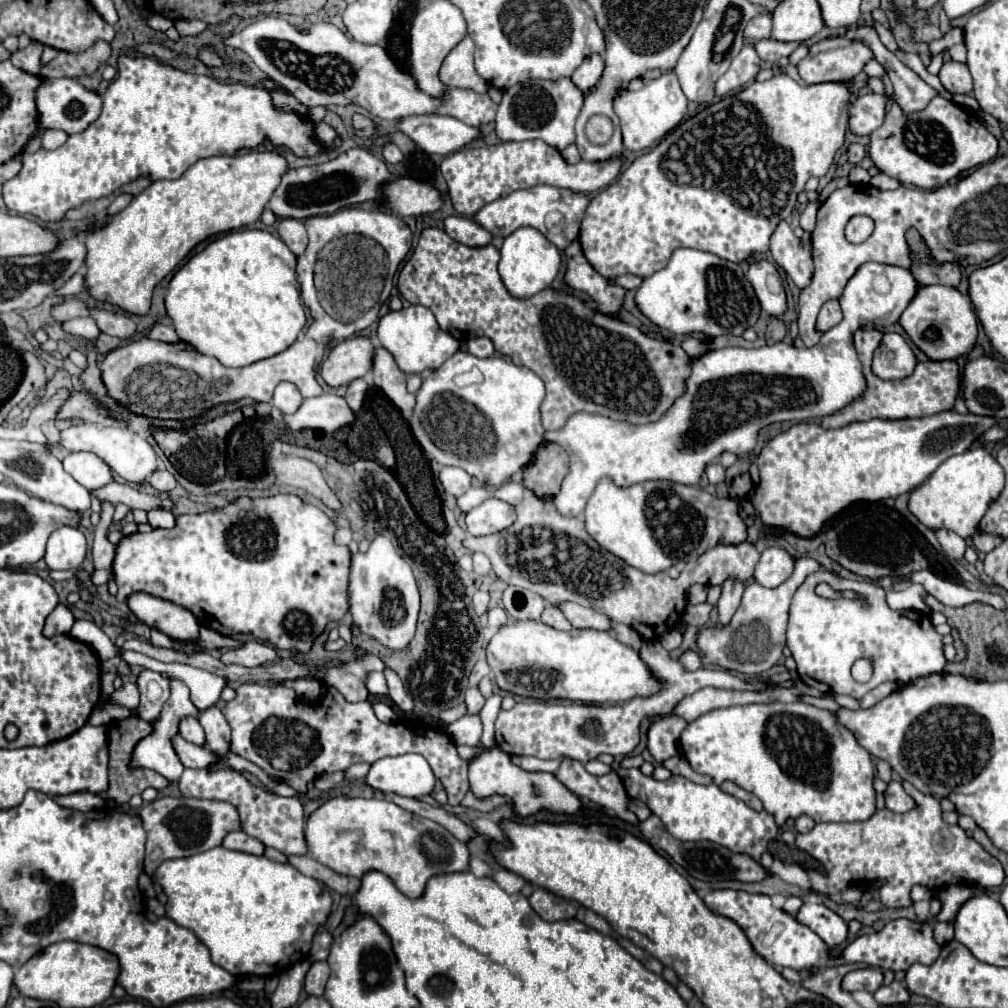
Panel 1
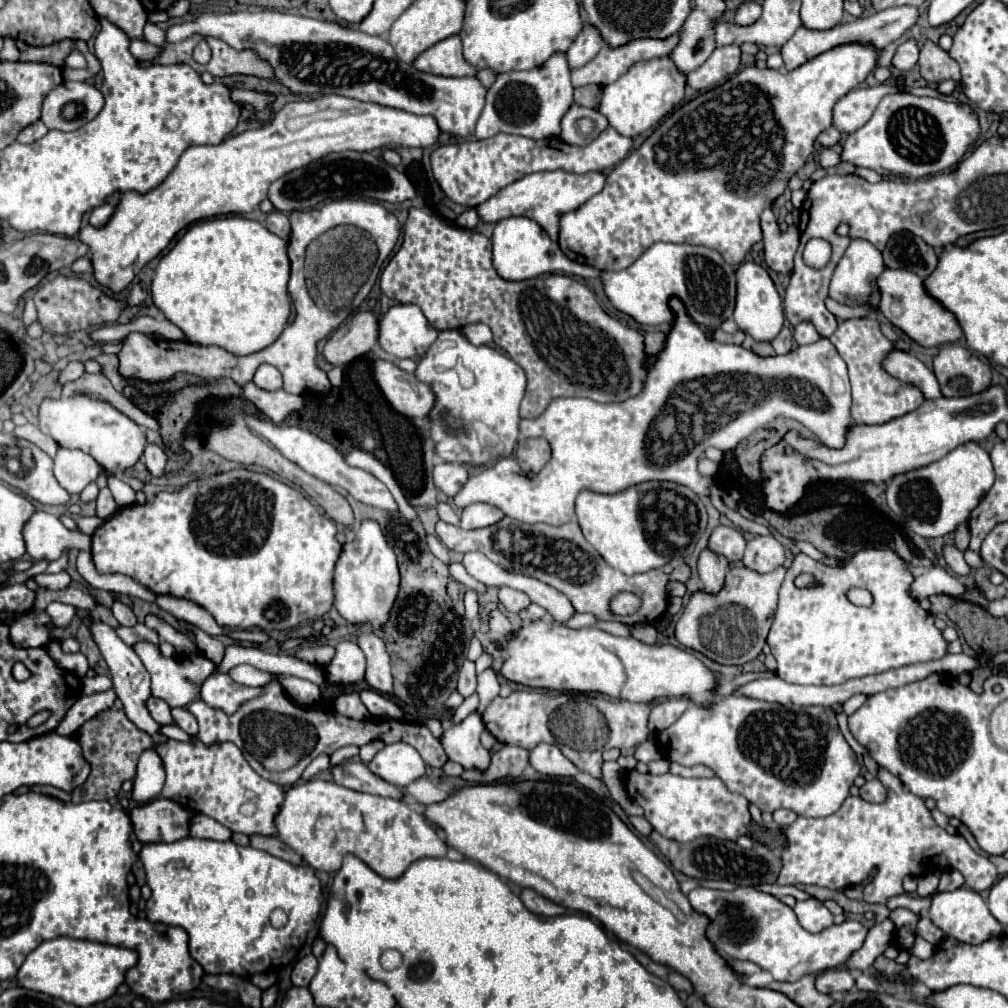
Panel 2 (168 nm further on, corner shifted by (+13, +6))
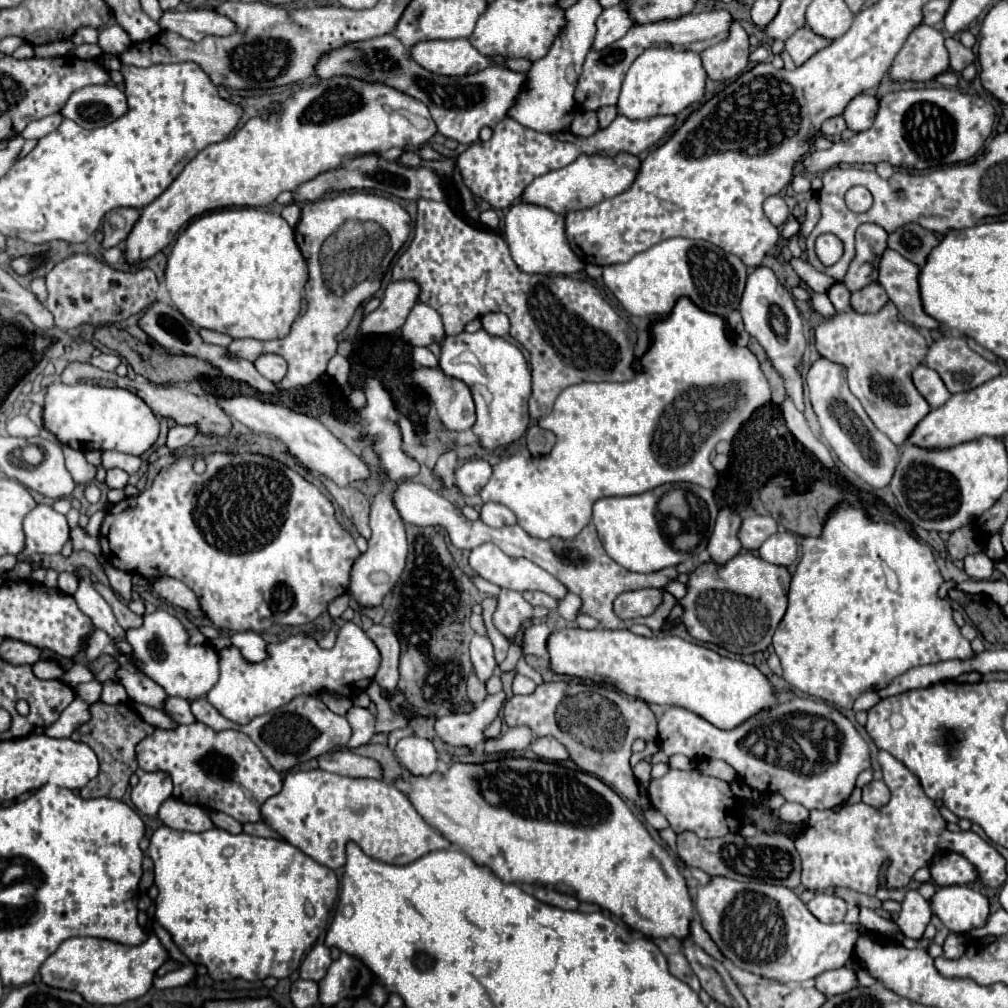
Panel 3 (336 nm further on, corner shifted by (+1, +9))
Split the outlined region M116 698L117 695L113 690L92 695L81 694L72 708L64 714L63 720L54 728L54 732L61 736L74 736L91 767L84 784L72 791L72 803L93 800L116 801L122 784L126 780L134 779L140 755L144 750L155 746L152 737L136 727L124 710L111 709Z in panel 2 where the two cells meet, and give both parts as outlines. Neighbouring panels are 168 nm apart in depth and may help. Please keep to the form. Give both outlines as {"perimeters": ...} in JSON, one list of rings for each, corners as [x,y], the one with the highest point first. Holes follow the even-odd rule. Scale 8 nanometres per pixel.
{"perimeters":[[[[113,690],[92,695],[81,694],[72,708],[64,714],[63,720],[54,728],[54,732],[61,736],[73,736],[80,726],[90,721],[97,713],[111,709],[116,698],[117,695]]],[[[106,709],[97,713],[90,721],[86,721],[73,733],[74,739],[80,744],[85,760],[90,764],[89,777],[71,793],[72,803],[93,800],[116,801],[122,784],[133,780],[136,775],[137,763],[144,750],[152,749],[155,744],[148,733],[140,730],[124,710]]]]}

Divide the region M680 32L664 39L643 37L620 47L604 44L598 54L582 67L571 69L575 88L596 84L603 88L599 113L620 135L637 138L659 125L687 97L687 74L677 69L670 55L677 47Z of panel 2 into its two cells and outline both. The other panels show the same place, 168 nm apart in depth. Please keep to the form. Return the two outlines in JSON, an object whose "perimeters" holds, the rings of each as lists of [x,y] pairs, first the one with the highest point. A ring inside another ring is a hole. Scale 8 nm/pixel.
{"perimeters":[[[[680,32],[673,33],[671,37],[665,37],[664,39],[643,37],[641,39],[635,39],[628,41],[628,44],[620,45],[620,47],[610,47],[604,44],[598,54],[596,54],[591,61],[582,67],[571,69],[571,83],[575,88],[584,87],[584,85],[596,84],[602,88],[605,85],[610,85],[613,81],[624,75],[634,63],[640,61],[649,61],[656,57],[670,56],[674,48],[677,47],[680,40]]],[[[670,56],[634,63],[624,75],[603,87],[599,113],[620,135],[637,138],[659,125],[687,97],[687,74],[677,69]]]]}

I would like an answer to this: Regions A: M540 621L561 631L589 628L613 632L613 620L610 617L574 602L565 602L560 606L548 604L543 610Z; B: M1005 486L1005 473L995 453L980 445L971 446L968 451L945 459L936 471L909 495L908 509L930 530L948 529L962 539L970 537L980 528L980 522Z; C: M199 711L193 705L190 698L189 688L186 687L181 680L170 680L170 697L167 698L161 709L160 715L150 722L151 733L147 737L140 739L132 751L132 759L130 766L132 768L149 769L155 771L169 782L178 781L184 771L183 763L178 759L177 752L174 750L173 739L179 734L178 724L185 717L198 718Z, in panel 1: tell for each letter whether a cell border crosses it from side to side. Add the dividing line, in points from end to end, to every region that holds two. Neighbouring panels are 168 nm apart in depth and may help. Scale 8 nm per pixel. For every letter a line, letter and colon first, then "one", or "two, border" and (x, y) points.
A: two, border (558, 606), (557, 608), (574, 627)
B: one
C: one

